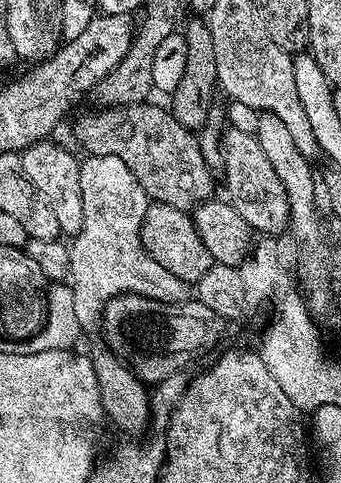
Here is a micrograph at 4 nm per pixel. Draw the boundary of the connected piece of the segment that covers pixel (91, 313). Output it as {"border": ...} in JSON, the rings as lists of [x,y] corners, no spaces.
{"border":[[[114,155],[85,156],[80,161],[82,183],[82,227],[68,245],[69,271],[66,278],[74,297],[75,314],[85,334],[99,330],[104,308],[110,299],[123,293],[137,293],[175,305],[189,300],[189,282],[170,275],[144,249],[140,238],[142,207],[150,199],[134,179],[134,171]]]}

